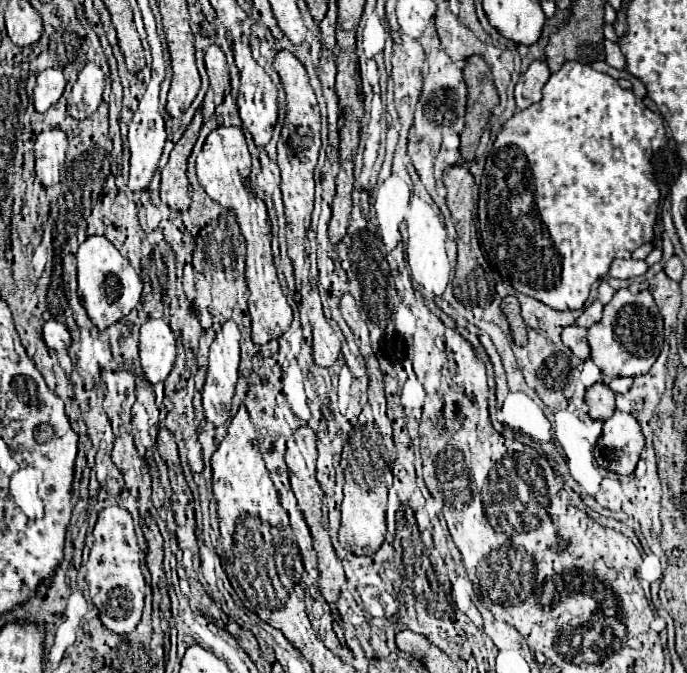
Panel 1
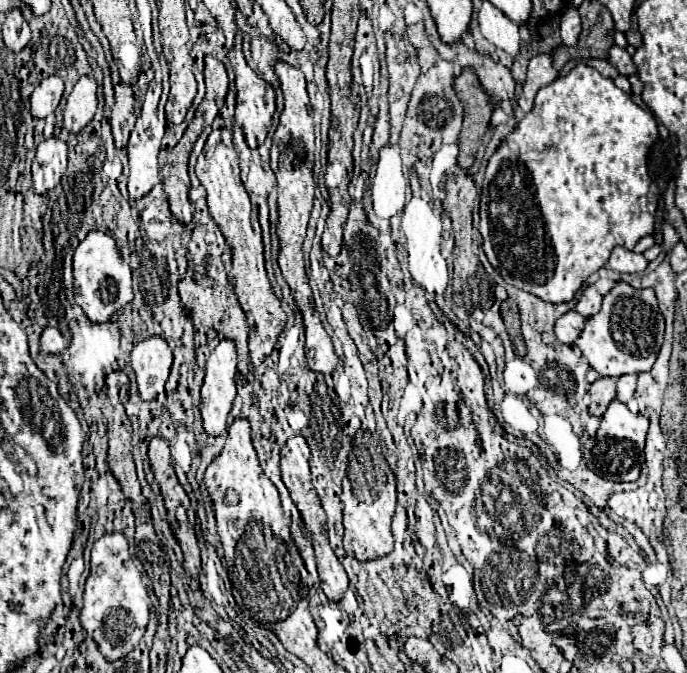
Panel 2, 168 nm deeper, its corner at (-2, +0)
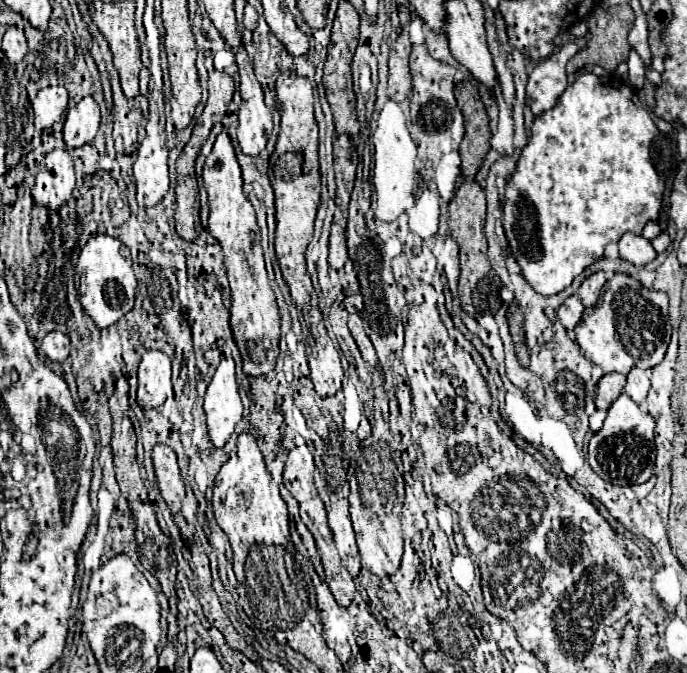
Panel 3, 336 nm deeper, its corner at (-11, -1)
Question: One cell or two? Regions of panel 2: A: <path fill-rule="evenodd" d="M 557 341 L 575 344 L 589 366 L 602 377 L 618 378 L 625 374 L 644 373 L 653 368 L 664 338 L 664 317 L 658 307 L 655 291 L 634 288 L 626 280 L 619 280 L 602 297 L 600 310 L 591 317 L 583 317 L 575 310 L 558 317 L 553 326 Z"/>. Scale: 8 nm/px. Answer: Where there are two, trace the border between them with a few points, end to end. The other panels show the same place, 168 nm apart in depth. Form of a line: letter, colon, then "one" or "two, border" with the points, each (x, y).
A: two, border (586, 318), (579, 331), (574, 343)

